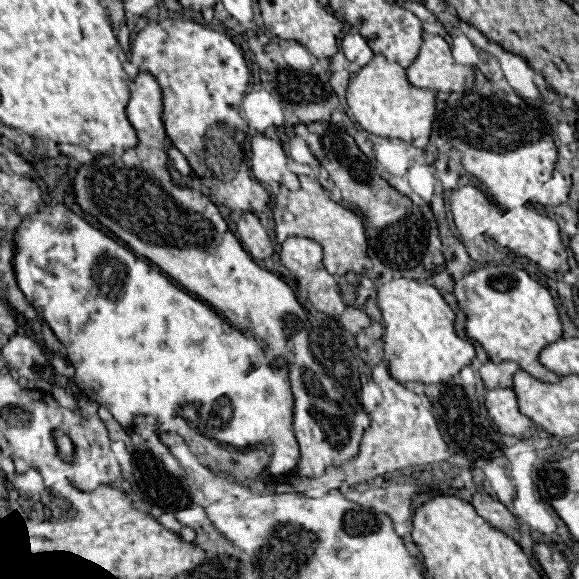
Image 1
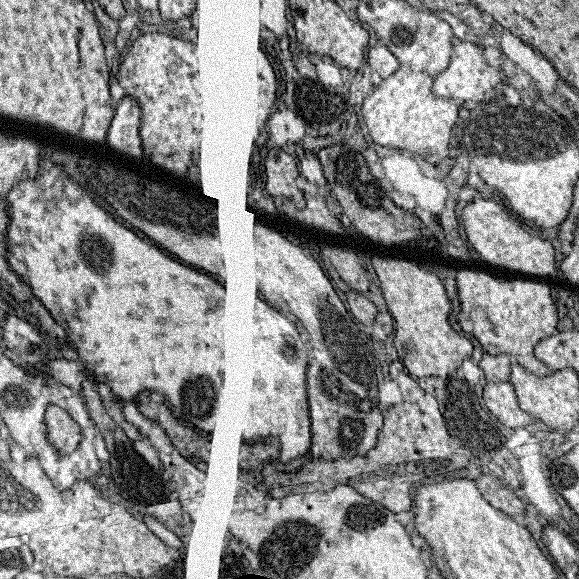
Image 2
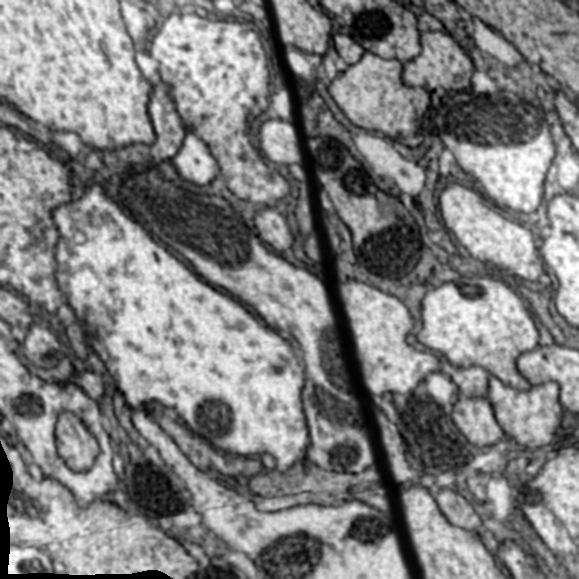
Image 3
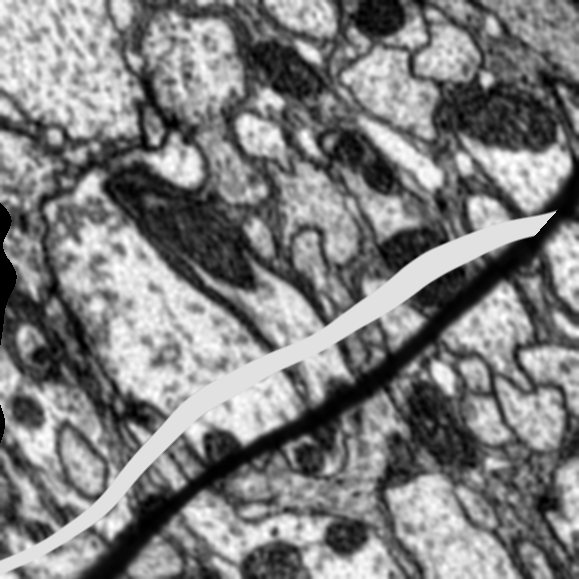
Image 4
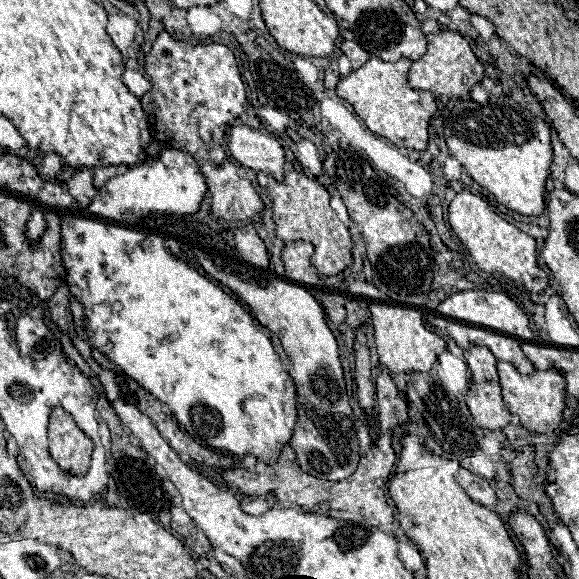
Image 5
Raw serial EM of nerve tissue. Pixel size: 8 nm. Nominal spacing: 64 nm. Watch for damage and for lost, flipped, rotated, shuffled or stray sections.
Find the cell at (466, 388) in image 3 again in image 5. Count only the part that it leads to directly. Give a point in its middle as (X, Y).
(481, 361)

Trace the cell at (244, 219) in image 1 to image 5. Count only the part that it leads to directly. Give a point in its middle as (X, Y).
(253, 252)

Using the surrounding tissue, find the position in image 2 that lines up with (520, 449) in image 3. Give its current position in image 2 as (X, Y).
(545, 431)

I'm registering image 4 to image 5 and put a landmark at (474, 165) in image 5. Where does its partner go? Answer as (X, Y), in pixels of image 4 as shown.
(486, 164)

